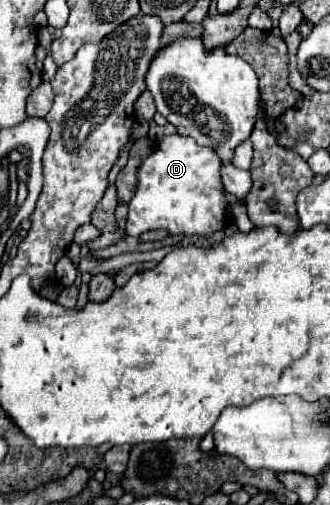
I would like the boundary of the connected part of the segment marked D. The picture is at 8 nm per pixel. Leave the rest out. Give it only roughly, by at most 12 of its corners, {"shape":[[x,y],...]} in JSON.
{"shape":[[175,133],[137,167],[127,233],[225,229],[223,161]]}

